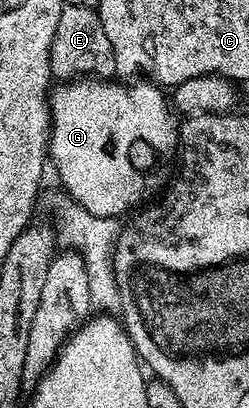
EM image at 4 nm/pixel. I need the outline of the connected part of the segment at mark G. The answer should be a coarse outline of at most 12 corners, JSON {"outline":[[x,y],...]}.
{"outline":[[154,80],[50,90],[64,191],[116,219],[168,184],[180,122]]}

